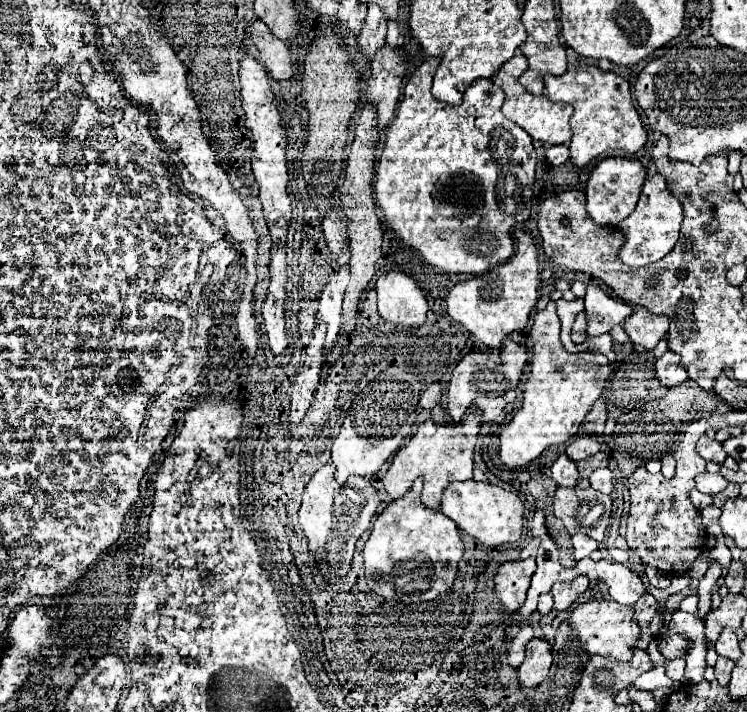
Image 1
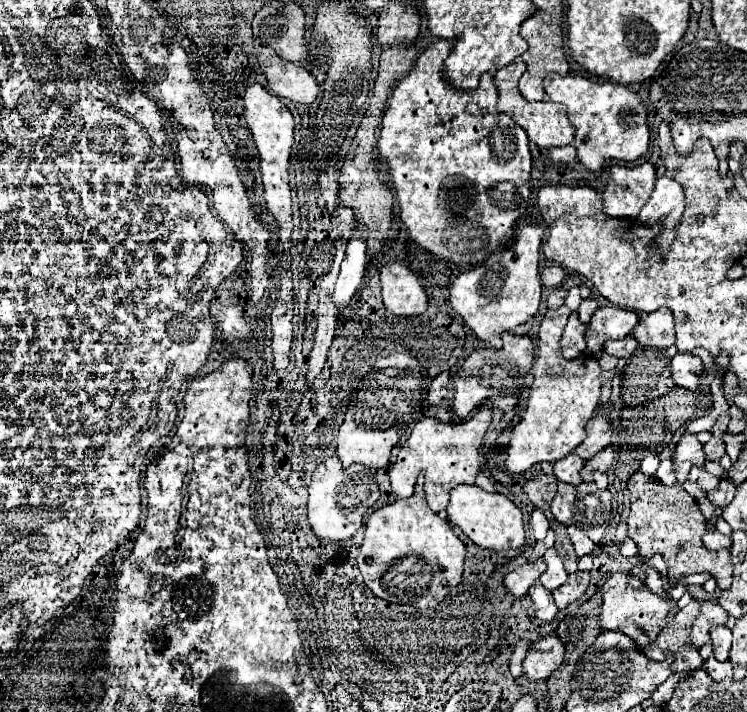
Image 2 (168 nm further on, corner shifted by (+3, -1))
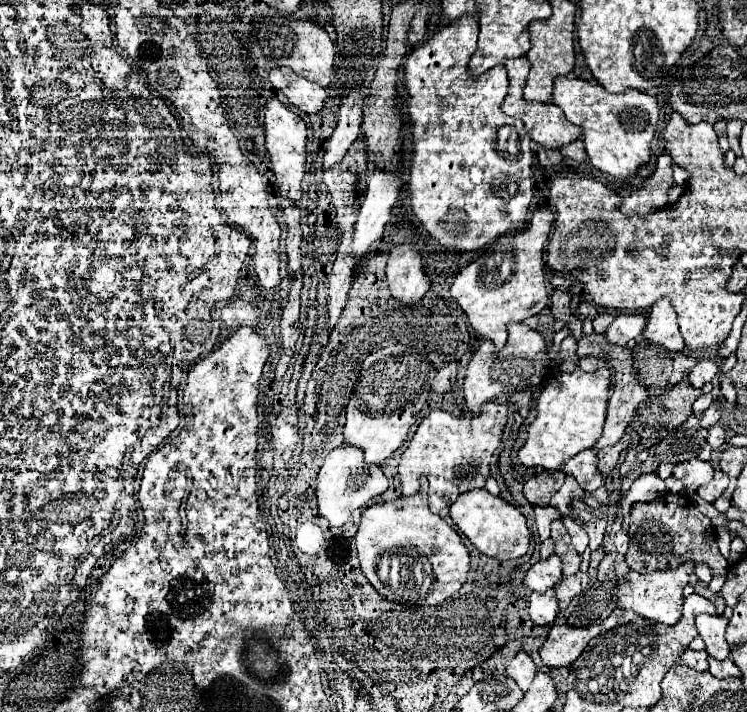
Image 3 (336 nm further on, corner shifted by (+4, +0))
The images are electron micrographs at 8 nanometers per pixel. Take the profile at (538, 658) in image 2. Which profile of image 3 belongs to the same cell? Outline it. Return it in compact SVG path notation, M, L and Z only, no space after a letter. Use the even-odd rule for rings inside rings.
M615 609L605 621L591 623L587 627L553 625L551 631L549 631L549 637L547 637L545 645L539 651L543 663L549 665L549 667L563 667L563 665L573 663L583 653L583 649L587 647L587 643L593 637L597 637L599 633L615 627L619 623L621 615L623 613L619 609Z

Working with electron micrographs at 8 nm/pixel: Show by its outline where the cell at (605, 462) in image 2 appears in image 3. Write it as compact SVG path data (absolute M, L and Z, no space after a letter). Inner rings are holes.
M615 445L605 447L605 449L601 449L601 451L597 453L599 471L601 471L605 477L615 469L615 465L617 465L617 461L619 461L619 455L621 455L621 453L617 453L617 447L615 447Z

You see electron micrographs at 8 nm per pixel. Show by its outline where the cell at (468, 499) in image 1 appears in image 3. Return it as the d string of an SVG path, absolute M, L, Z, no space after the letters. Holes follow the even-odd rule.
M475 489L475 491L463 493L451 505L449 515L453 523L461 527L465 537L475 547L479 547L483 555L507 561L507 559L523 557L529 551L529 529L525 525L525 517L519 513L519 509L509 505L503 497L491 495L487 489Z

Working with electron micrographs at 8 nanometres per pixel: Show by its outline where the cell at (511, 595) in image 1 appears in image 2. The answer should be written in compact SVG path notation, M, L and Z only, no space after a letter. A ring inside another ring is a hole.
M538 558L536 562L528 562L528 564L522 564L518 566L516 570L512 570L510 574L506 574L504 578L504 586L506 590L516 596L516 598L522 598L528 588L538 580L538 576L544 572L544 560Z

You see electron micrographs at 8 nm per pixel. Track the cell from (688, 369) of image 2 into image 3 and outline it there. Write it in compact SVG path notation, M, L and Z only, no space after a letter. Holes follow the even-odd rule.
M701 359L689 373L689 381L693 387L701 389L705 383L713 381L719 375L719 365L711 359Z

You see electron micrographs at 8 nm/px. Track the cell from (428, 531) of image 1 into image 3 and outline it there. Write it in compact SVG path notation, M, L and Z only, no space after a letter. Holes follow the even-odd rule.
M422 476L420 483L417 495L399 497L387 503L377 503L361 513L361 523L357 529L357 549L363 551L365 557L371 551L377 553L379 547L385 549L393 547L397 553L423 555L423 559L433 559L433 573L437 573L437 581L445 581L447 591L457 593L467 581L469 551L463 545L459 533L445 519L429 511L429 497L427 497L429 482Z

